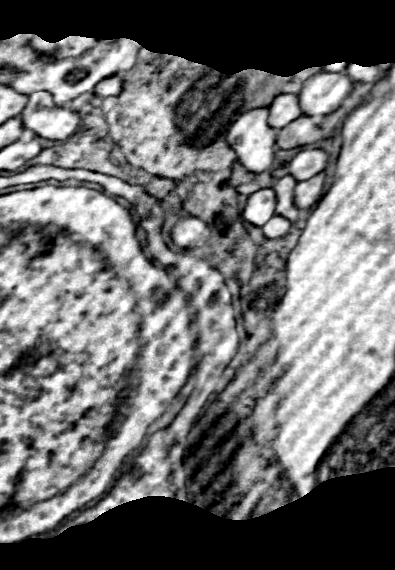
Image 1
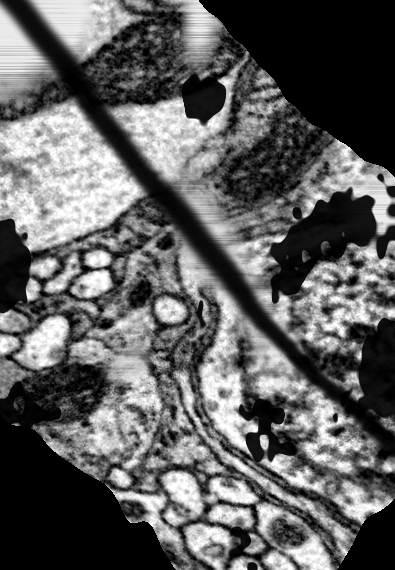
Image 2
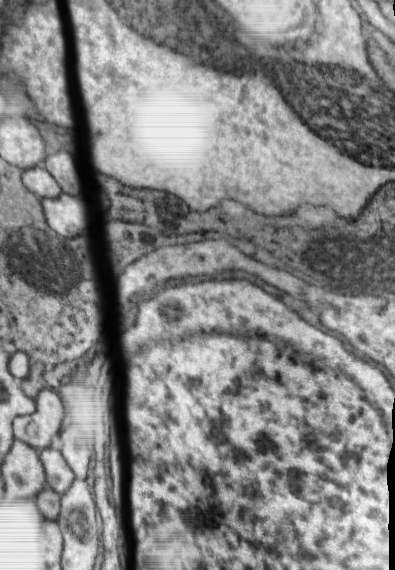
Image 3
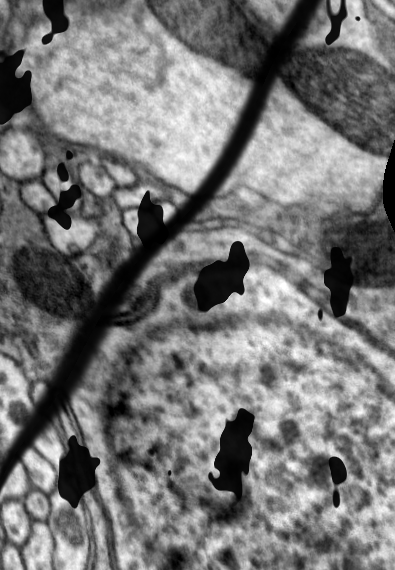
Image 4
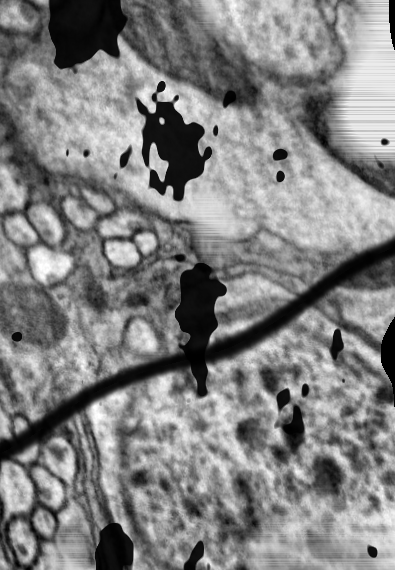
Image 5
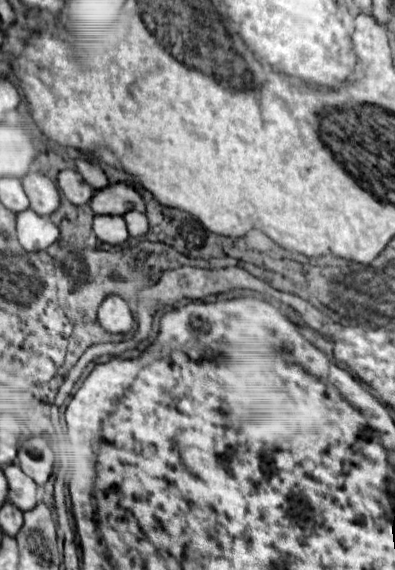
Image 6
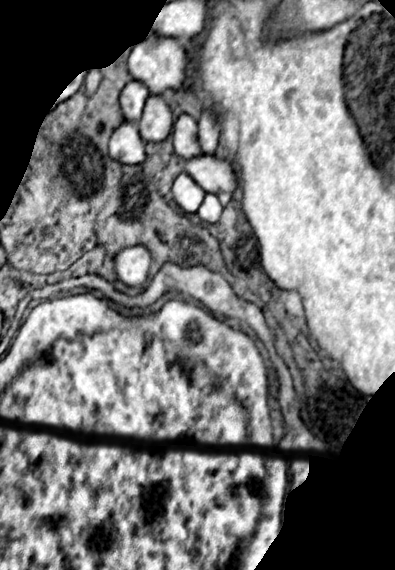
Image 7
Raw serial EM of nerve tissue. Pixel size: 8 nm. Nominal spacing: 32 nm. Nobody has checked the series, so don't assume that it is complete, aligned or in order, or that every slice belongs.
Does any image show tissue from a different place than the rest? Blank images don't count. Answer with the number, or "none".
none

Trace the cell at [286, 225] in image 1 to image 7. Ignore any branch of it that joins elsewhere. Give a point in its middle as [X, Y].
[211, 211]

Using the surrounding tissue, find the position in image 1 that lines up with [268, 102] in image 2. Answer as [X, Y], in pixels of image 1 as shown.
[259, 499]

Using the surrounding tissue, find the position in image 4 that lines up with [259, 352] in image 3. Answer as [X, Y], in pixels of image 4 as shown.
[287, 342]

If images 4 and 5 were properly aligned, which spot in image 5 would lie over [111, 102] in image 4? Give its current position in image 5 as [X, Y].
[87, 130]

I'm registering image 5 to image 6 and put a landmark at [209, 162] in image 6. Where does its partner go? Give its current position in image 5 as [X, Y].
[210, 170]

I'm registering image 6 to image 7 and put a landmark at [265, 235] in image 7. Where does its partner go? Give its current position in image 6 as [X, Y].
[194, 206]

